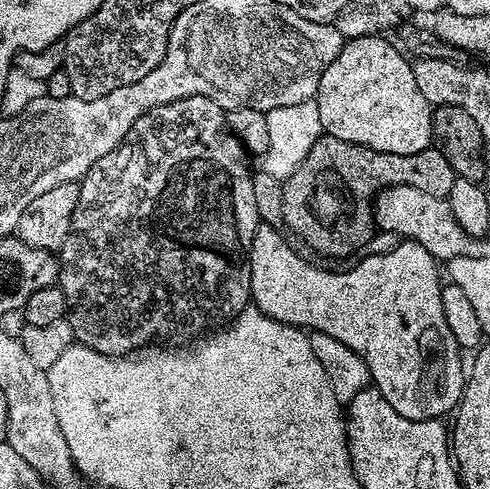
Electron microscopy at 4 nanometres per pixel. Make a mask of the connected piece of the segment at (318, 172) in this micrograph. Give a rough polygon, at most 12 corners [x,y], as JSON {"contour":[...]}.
{"contour":[[322,135],[284,178],[283,225],[325,257],[375,234],[392,185],[448,198],[430,147],[391,155]]}

